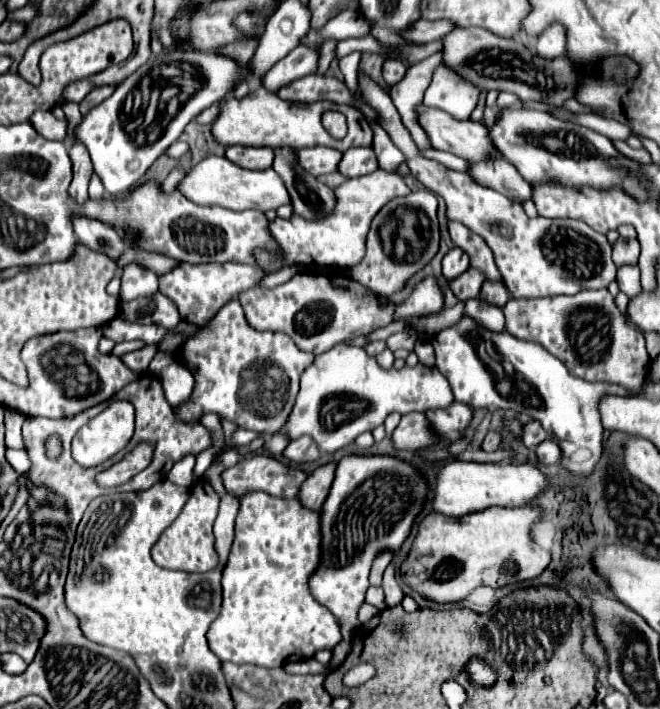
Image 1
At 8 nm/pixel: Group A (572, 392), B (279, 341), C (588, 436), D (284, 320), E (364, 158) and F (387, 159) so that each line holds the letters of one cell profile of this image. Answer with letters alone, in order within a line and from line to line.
A C
B
D
E
F

